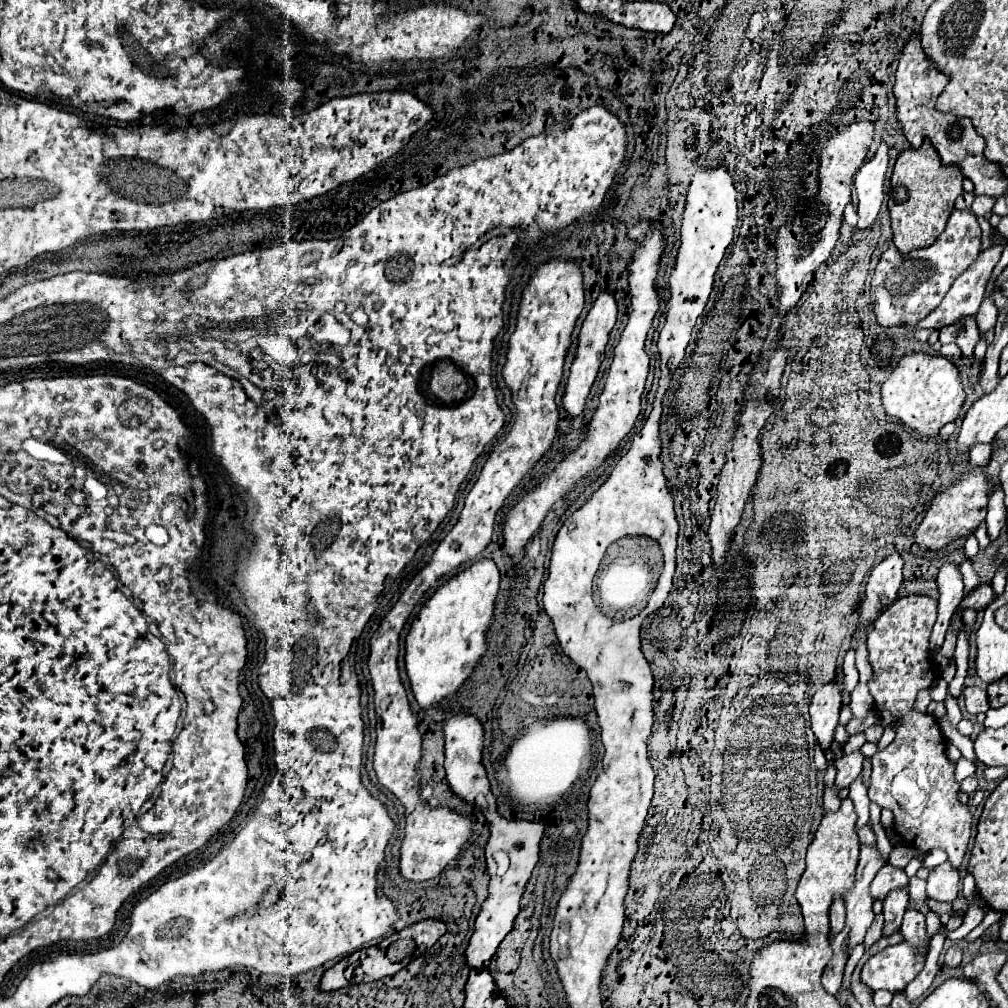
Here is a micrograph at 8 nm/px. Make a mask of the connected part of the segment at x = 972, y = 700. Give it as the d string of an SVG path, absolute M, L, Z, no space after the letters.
M971 686L971 688L963 690L963 696L965 696L965 708L969 714L979 714L979 712L989 710L989 698L987 698L985 690Z

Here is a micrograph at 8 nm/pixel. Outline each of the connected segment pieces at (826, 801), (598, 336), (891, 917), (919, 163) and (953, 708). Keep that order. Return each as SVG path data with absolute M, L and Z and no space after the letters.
M827 786L823 795L823 808L825 812L836 812L841 805L841 800L838 797L839 789L833 786Z
M599 294L599 298L593 302L593 306L591 306L591 310L589 310L589 314L587 314L583 326L581 326L577 354L575 354L573 364L571 364L569 382L567 382L565 396L563 396L563 406L565 406L565 410L571 416L583 414L585 400L587 400L587 396L591 392L591 386L593 386L593 382L597 378L599 366L603 362L603 352L605 352L605 346L607 346L607 340L609 340L609 332L613 330L615 320L617 320L617 304L615 304L615 298L611 294Z
M907 890L891 892L883 902L883 916L885 916L883 936L891 936L899 932L905 912L907 912Z
M923 140L919 148L905 150L893 168L891 190L887 192L887 206L891 214L893 244L899 252L907 254L917 248L931 246L945 230L947 218L953 212L957 196L963 194L963 172L949 164L945 166L929 140Z
M948 693L948 696L944 703L947 709L949 722L953 727L956 727L962 719L958 701L950 693Z

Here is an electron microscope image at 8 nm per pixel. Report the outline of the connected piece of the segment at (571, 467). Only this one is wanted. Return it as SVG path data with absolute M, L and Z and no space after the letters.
M641 220L639 226L629 230L629 238L641 242L641 246L635 250L633 260L629 264L629 286L631 286L629 296L633 302L633 308L629 312L629 324L625 326L621 340L615 348L611 370L609 370L603 394L599 396L599 406L593 414L593 420L589 422L587 438L583 440L579 450L575 450L571 456L567 456L535 490L527 492L527 496L523 496L515 504L515 508L507 514L507 522L503 526L503 536L505 536L505 548L513 556L513 562L521 560L523 546L537 532L537 528L541 526L547 512L553 510L555 504L565 498L565 494L577 484L577 480L581 480L589 470L599 466L605 460L605 456L619 446L619 442L633 428L633 424L641 412L639 404L641 404L641 395L645 388L647 374L649 374L649 356L645 354L643 346L645 346L645 336L651 328L653 316L659 308L659 300L657 300L657 292L655 292L655 276L657 276L657 262L659 262L661 252L663 252L663 236L661 236L661 228L657 224L649 224L649 220Z

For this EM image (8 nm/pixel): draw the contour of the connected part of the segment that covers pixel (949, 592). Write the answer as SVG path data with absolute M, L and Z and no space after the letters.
M953 562L943 564L937 574L937 586L939 586L939 616L933 626L933 634L931 634L933 652L937 652L941 648L949 620L951 620L955 608L959 606L959 602L963 600L965 586L963 586L963 574L961 574L959 566Z

